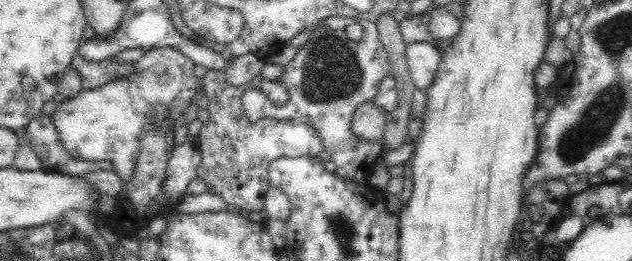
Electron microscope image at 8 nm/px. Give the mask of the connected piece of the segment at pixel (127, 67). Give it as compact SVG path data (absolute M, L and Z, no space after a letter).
M79 54L73 58L71 68L80 73L83 90L92 90L115 80L131 77L136 72L136 64L131 62L118 64L114 57L101 62L88 62Z

